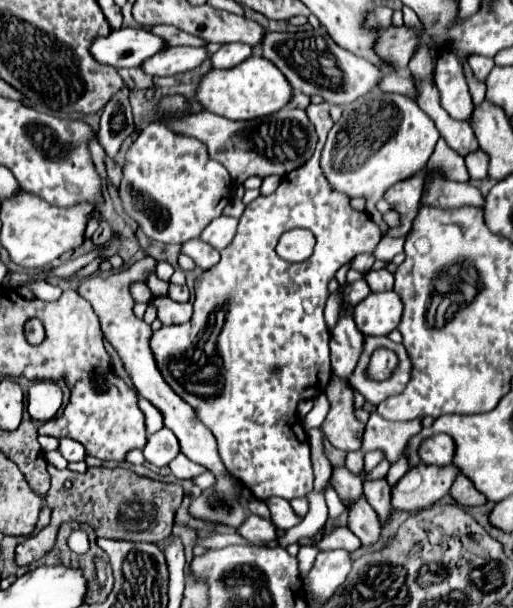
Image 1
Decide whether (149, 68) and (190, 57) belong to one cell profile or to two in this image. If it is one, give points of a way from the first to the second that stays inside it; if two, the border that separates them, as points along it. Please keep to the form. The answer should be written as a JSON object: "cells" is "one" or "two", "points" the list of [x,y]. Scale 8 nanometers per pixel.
{"cells":"one","points":[[156,66]]}

